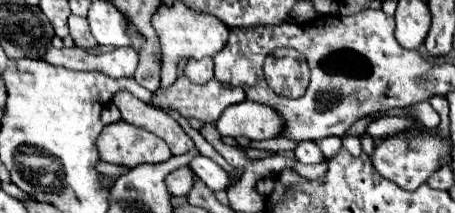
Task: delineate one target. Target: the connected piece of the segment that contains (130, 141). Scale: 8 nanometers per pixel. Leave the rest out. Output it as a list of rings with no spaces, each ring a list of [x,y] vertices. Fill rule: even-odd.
[[[124,121],[106,125],[96,145],[104,161],[126,167],[136,167],[140,163],[164,163],[172,157],[164,139]]]

